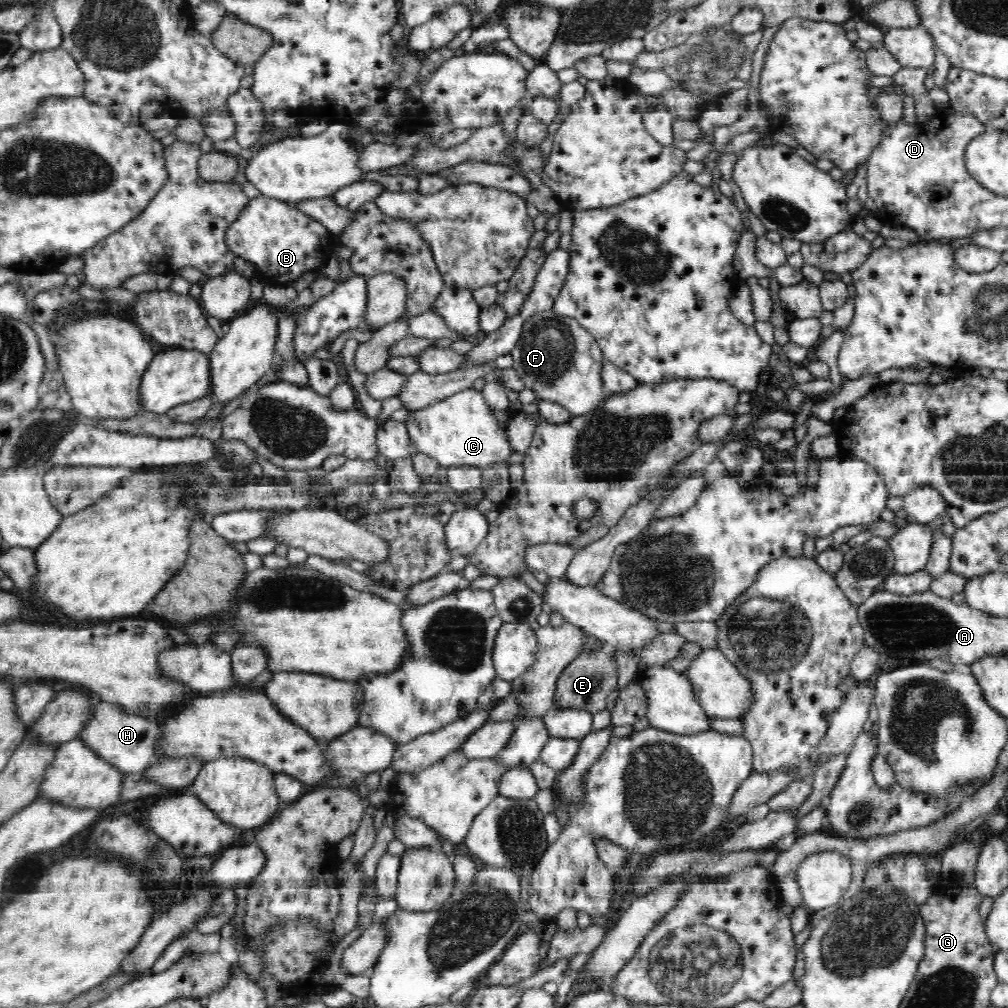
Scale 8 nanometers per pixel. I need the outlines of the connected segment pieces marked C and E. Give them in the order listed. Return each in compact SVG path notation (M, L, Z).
M462 390L426 408L413 410L404 423L418 453L434 458L440 467L460 465L482 469L496 462L508 462L508 456L514 450L508 439L508 430L504 432L496 424L490 405L486 403L483 392L478 390Z
M605 647L594 652L581 652L559 676L554 707L582 709L592 714L604 710L608 694L618 689L617 666L612 651L612 648Z

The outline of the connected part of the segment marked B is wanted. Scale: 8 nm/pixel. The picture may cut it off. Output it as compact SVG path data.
M257 195L226 234L226 243L237 256L255 265L270 280L267 284L283 285L298 280L307 271L318 271L332 253L328 236L331 232L320 221L290 203Z

